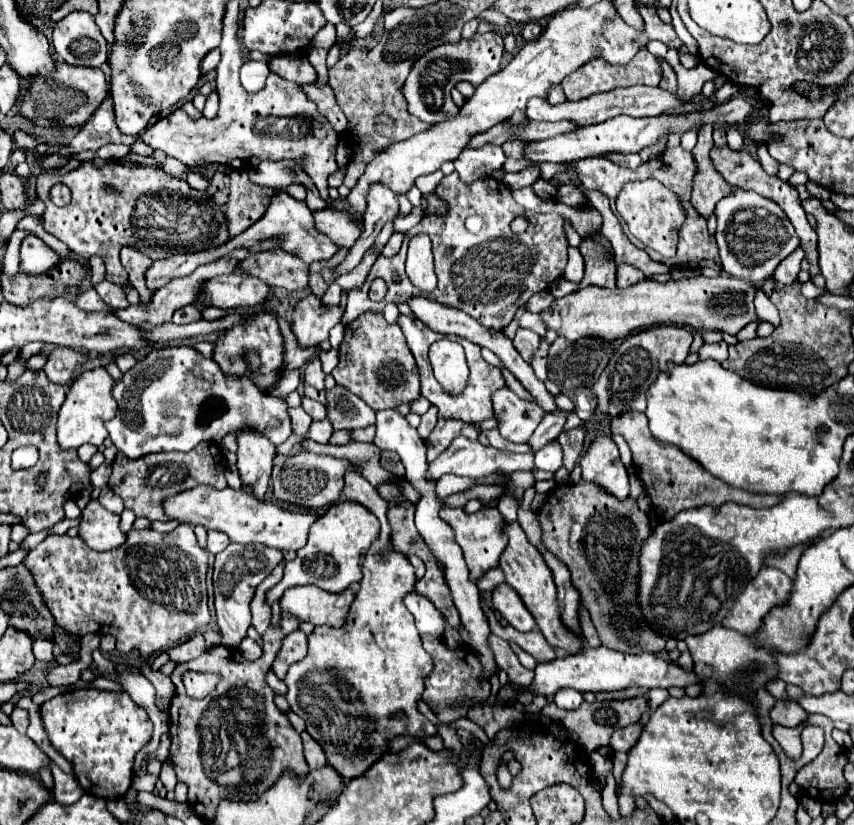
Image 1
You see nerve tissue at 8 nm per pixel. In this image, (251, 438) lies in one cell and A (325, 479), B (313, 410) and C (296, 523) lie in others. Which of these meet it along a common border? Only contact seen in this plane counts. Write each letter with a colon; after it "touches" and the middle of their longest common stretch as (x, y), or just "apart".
A: touches (271, 473)
B: apart
C: touches (257, 498)

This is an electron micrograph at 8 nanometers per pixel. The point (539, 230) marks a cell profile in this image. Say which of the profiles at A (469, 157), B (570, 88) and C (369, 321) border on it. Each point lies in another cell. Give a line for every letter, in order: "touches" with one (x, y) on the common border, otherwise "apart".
A: touches (470, 182)
B: apart
C: touches (364, 312)

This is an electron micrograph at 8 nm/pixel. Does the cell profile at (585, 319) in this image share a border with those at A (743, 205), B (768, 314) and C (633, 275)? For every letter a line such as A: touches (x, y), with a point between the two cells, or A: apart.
A: touches (740, 278)
B: touches (754, 305)
C: touches (631, 285)

